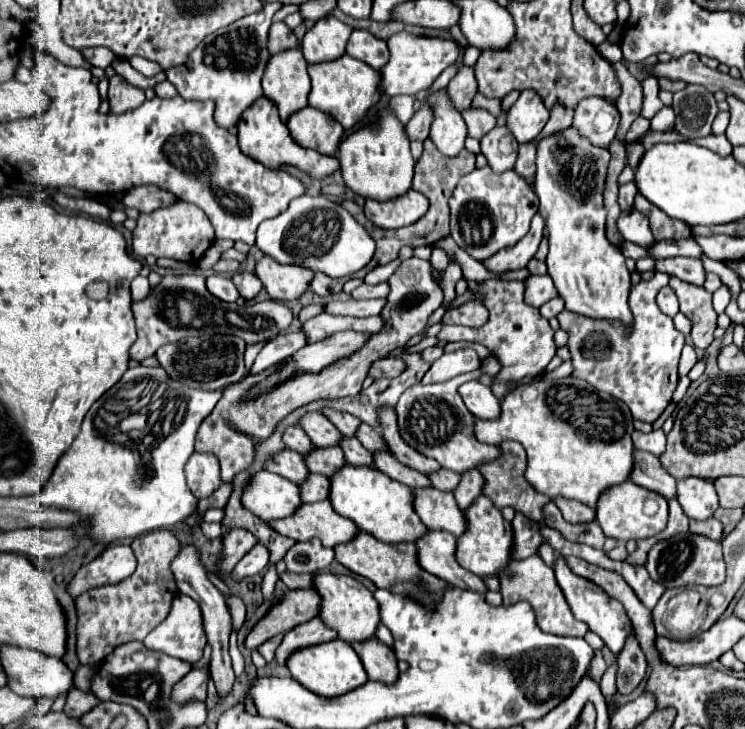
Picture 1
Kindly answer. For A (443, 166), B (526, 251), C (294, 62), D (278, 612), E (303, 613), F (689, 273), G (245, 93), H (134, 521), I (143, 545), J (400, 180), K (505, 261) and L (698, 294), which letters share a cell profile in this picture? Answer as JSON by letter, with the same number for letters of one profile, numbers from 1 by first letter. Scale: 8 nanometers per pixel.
{"A":1,"B":2,"C":3,"D":4,"E":4,"F":5,"G":6,"H":7,"I":8,"J":9,"K":2,"L":10}

